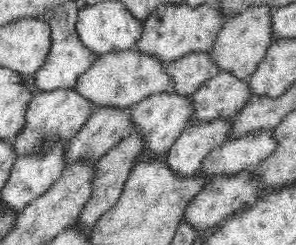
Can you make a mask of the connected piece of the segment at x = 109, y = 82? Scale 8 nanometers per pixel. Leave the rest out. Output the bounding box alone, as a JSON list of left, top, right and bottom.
[74,48,173,109]

